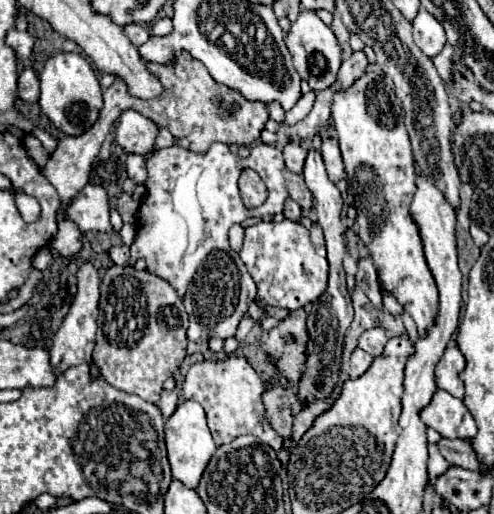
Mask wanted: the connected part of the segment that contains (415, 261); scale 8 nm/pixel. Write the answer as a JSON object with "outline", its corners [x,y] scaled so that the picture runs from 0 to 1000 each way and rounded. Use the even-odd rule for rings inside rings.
{"outline":[[[741,140],[717,163],[700,175],[676,179],[672,191],[672,230],[676,230],[676,253],[688,272],[688,292],[700,323],[700,350],[704,350],[704,377],[717,385],[717,405],[725,409],[725,463],[745,482],[757,518],[765,521],[765,545],[769,553],[802,576],[802,584],[818,595],[818,607],[826,607],[842,634],[846,650],[862,654],[862,646],[879,634],[879,623],[887,615],[887,564],[879,553],[879,541],[862,518],[854,471],[846,459],[846,440],[838,428],[830,428],[826,401],[842,374],[838,358],[838,304],[826,272],[826,257],[818,249],[818,218],[814,198],[802,195],[802,187],[789,187],[794,179],[781,167],[781,148],[773,140]]]}

